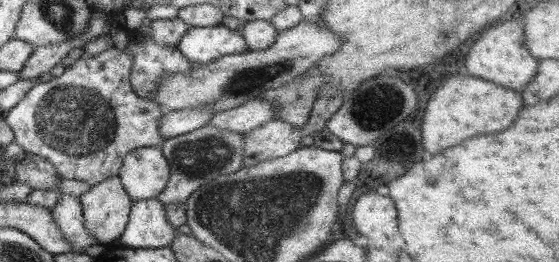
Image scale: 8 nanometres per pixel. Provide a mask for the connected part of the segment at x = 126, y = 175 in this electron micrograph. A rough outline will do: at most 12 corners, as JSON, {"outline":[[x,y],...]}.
{"outline":[[160,145],[126,153],[117,176],[133,202],[156,198],[170,172]]}

